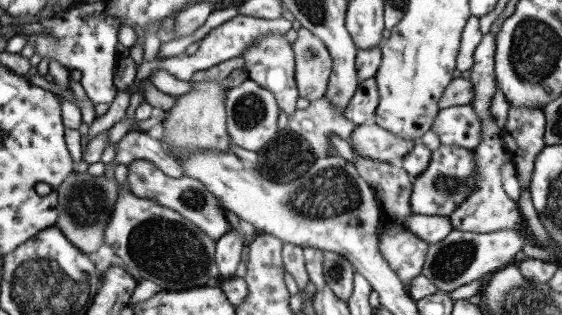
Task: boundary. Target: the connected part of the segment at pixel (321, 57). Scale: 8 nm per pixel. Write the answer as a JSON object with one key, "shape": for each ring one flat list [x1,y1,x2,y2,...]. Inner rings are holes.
{"shape":[[302,27,297,33,292,44,294,79,299,95,310,102,323,97,331,72,331,59,318,37]]}

